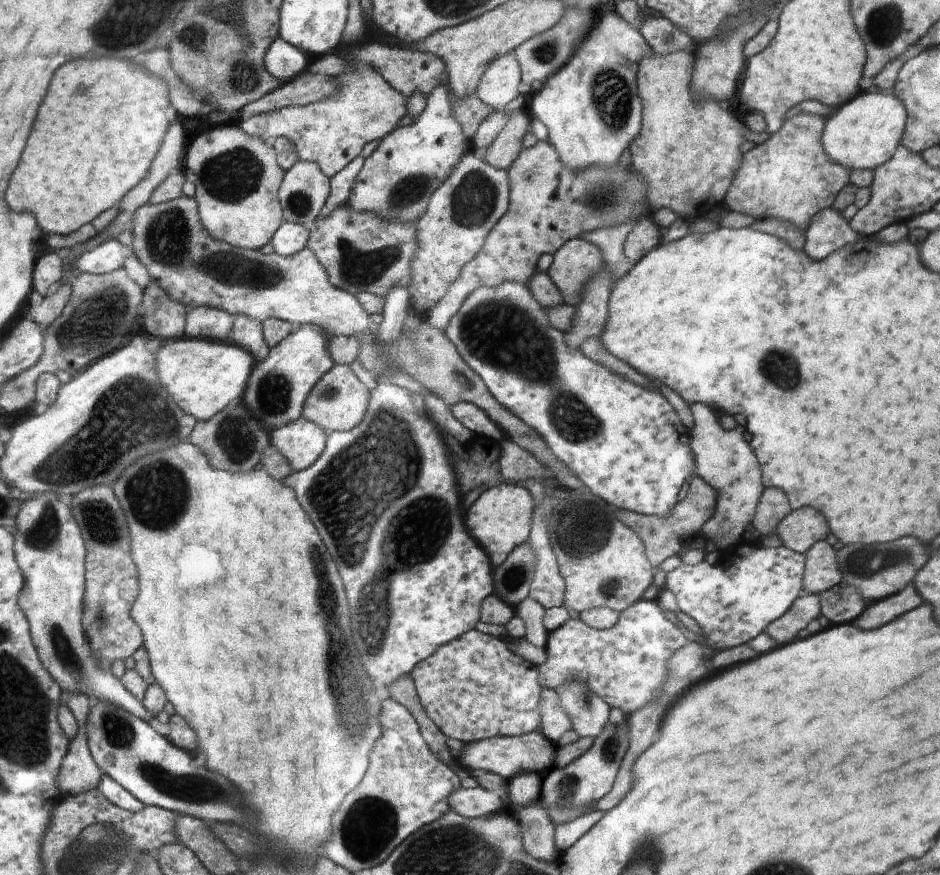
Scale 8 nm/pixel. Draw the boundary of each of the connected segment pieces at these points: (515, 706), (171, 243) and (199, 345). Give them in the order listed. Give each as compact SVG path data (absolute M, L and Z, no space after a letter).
M472 629L459 639L443 644L434 655L421 660L410 672L424 710L446 737L456 738L468 745L482 739L522 736L542 728L538 710L538 700L541 699L539 670L507 644L510 644L509 639L491 637Z
M196 197L179 199L155 205L150 202L143 206L134 220L135 241L133 248L140 260L148 265L151 278L161 284L176 300L186 306L206 305L224 309L234 316L248 315L260 322L266 319L280 319L292 325L318 325L330 336L370 335L375 332L375 324L352 293L336 288L318 257L307 246L296 255L283 257L278 253L265 254L260 250L237 247L215 237L203 223L199 200Z
M186 336L158 349L158 370L162 384L172 393L178 405L198 420L214 419L248 390L256 360L247 348L226 340L191 339Z

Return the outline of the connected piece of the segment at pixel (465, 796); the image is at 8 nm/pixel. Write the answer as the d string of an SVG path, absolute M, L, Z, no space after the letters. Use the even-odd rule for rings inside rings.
M478 786L459 788L451 796L451 806L455 813L470 818L490 817L504 813L502 799L495 791Z

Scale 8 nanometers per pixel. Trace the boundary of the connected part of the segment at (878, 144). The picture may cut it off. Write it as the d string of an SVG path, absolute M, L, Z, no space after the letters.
M884 91L861 93L826 120L823 130L823 149L832 162L849 169L875 170L887 163L902 144L907 126L906 105L894 94Z

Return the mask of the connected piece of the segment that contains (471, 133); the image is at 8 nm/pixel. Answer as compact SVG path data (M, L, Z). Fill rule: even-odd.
M476 92L461 101L452 97L452 102L455 105L455 119L462 125L463 131L468 135L468 138L474 139L483 120L494 109L490 105L484 104L484 101L479 99Z

